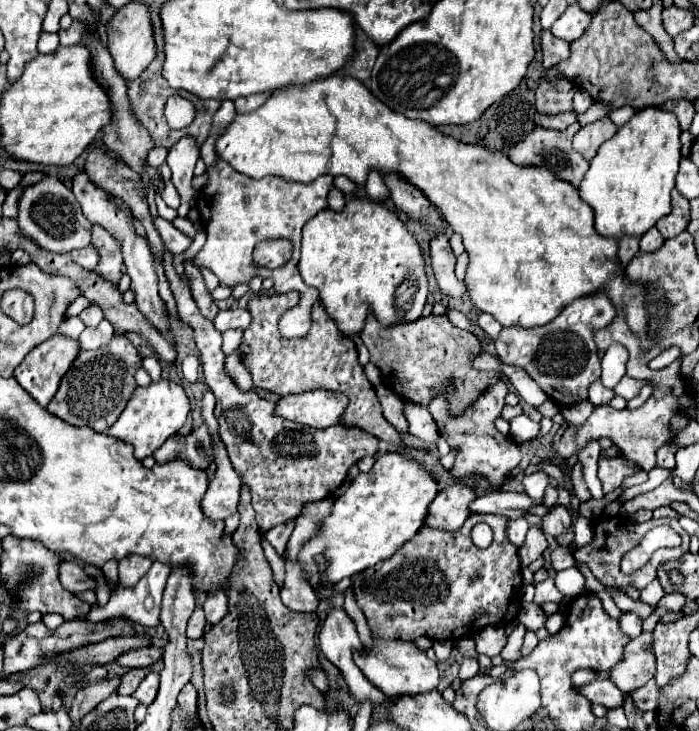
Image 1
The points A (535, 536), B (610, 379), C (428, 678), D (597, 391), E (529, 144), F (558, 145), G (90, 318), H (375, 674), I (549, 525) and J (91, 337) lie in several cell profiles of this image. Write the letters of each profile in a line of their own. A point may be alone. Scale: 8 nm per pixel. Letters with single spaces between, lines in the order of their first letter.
A
B
C H
D
E F
G
I
J

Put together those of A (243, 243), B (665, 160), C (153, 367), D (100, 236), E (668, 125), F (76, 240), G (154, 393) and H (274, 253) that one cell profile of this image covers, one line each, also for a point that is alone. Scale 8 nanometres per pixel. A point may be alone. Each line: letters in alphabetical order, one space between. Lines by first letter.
A
B E
C
D
F
G
H

